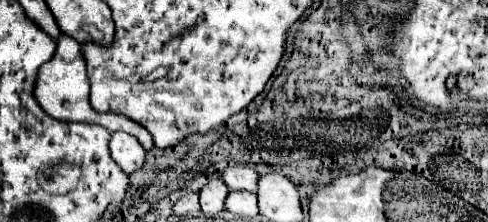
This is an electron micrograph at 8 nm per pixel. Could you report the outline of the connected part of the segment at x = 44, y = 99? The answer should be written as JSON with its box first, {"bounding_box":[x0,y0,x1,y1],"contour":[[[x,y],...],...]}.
{"bounding_box":[34,36,154,150],"contour":[[[62,36],[56,48],[56,54],[50,62],[46,62],[40,68],[38,74],[38,82],[34,86],[34,96],[38,100],[38,104],[42,106],[42,110],[56,118],[56,120],[68,120],[68,122],[86,122],[86,124],[98,124],[104,126],[110,132],[128,132],[132,136],[138,138],[138,142],[146,148],[152,150],[154,142],[152,142],[152,134],[148,134],[148,130],[144,130],[144,126],[132,122],[130,118],[124,118],[120,114],[100,114],[96,110],[92,110],[90,100],[88,100],[88,76],[86,76],[86,62],[82,56],[82,46],[72,38],[72,36]]]}

